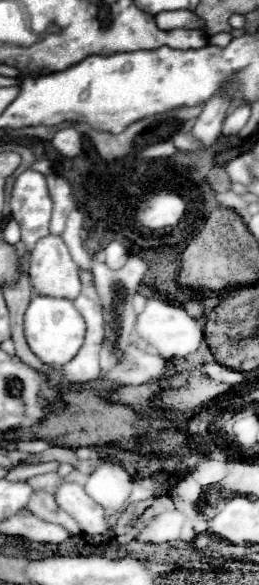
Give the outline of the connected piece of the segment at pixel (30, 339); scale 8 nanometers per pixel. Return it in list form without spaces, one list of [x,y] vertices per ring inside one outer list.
[[[35,295],[25,311],[25,339],[31,347],[31,351],[47,365],[59,367],[71,361],[75,353],[79,351],[79,345],[83,345],[83,333],[85,333],[85,321],[81,313],[75,309],[71,299],[59,299],[59,297],[47,297],[47,295]]]

